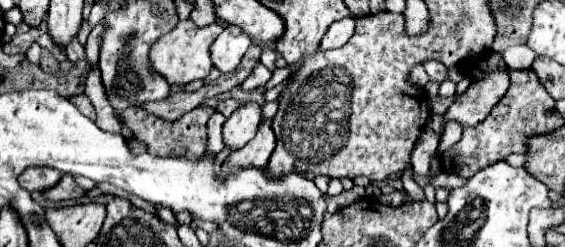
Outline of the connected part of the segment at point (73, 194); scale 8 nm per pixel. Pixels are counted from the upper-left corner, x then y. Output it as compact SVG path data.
M64 174L62 176L62 180L54 186L54 188L50 188L50 190L46 190L44 192L44 196L48 198L48 200L70 200L70 198L82 198L86 194L86 190L84 188L80 188L78 184L76 184L76 180L74 180L74 176L72 174Z

